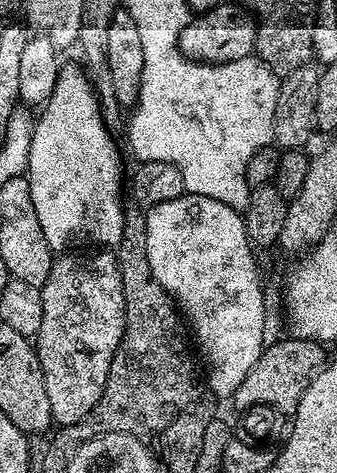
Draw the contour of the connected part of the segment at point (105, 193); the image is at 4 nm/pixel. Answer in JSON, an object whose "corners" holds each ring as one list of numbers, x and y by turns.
{"corners":[[81,67,59,71,56,90,41,112,32,129,26,172,48,246,58,254,73,249,73,244,117,246,128,219,122,209,122,156,101,120,94,88]]}

